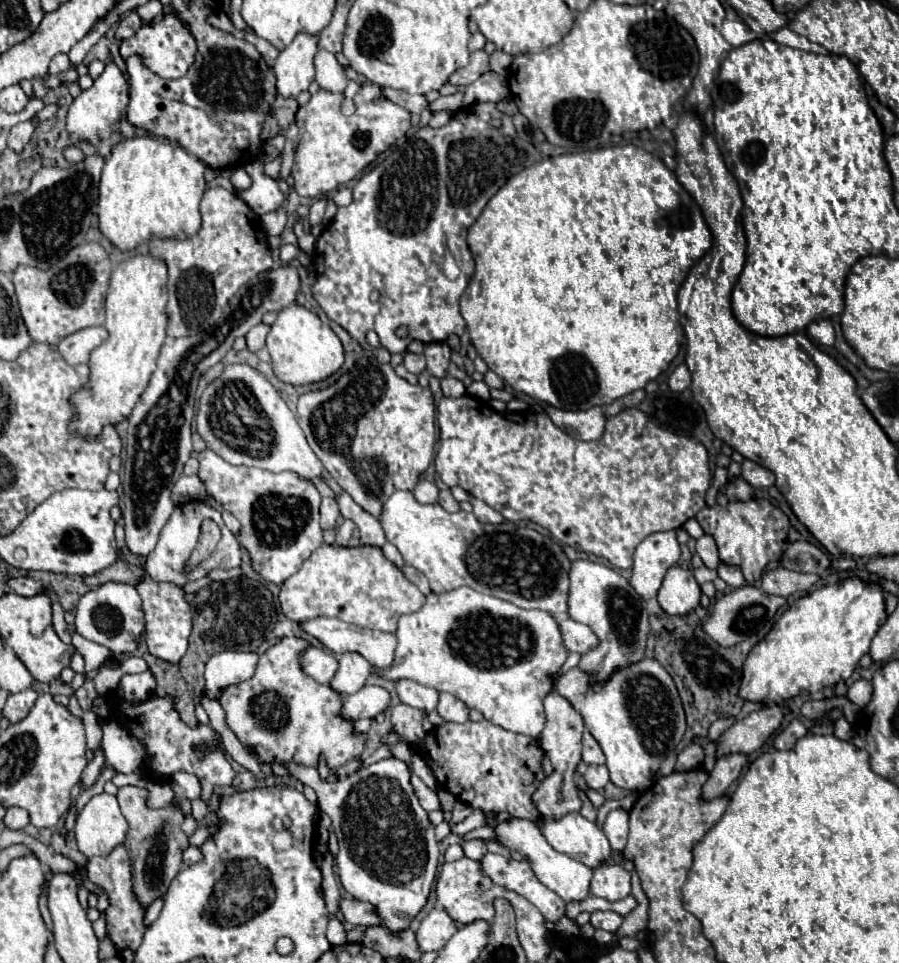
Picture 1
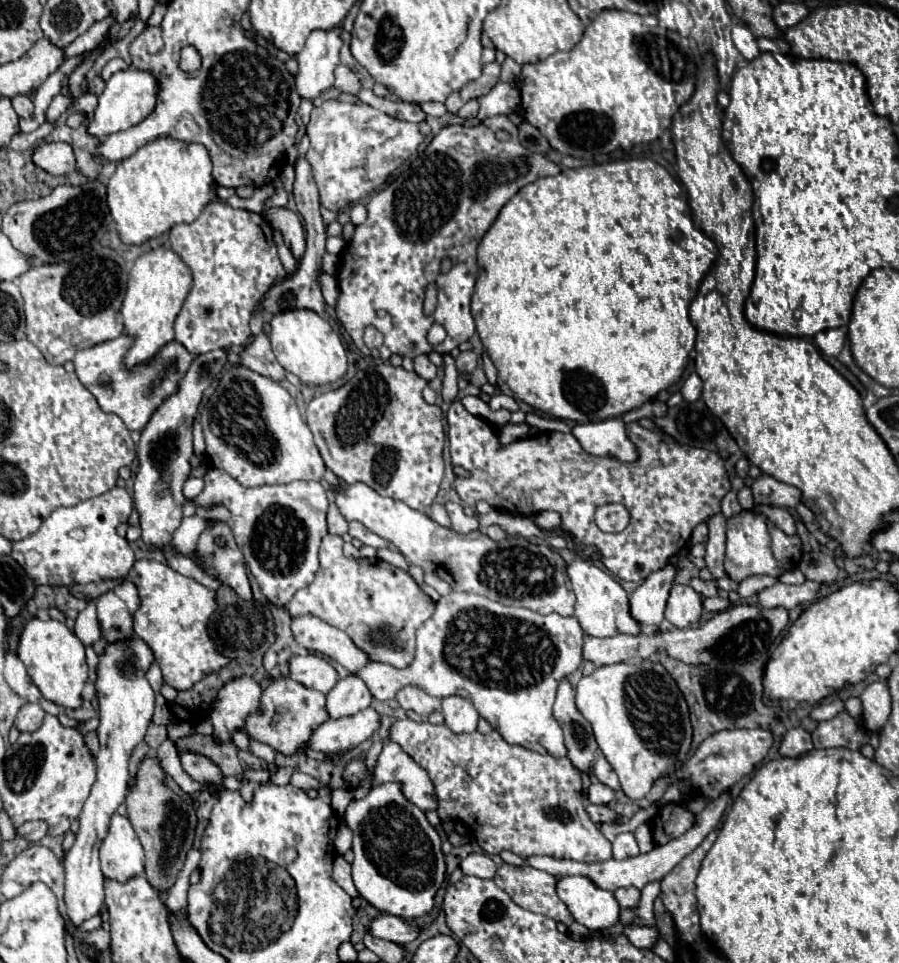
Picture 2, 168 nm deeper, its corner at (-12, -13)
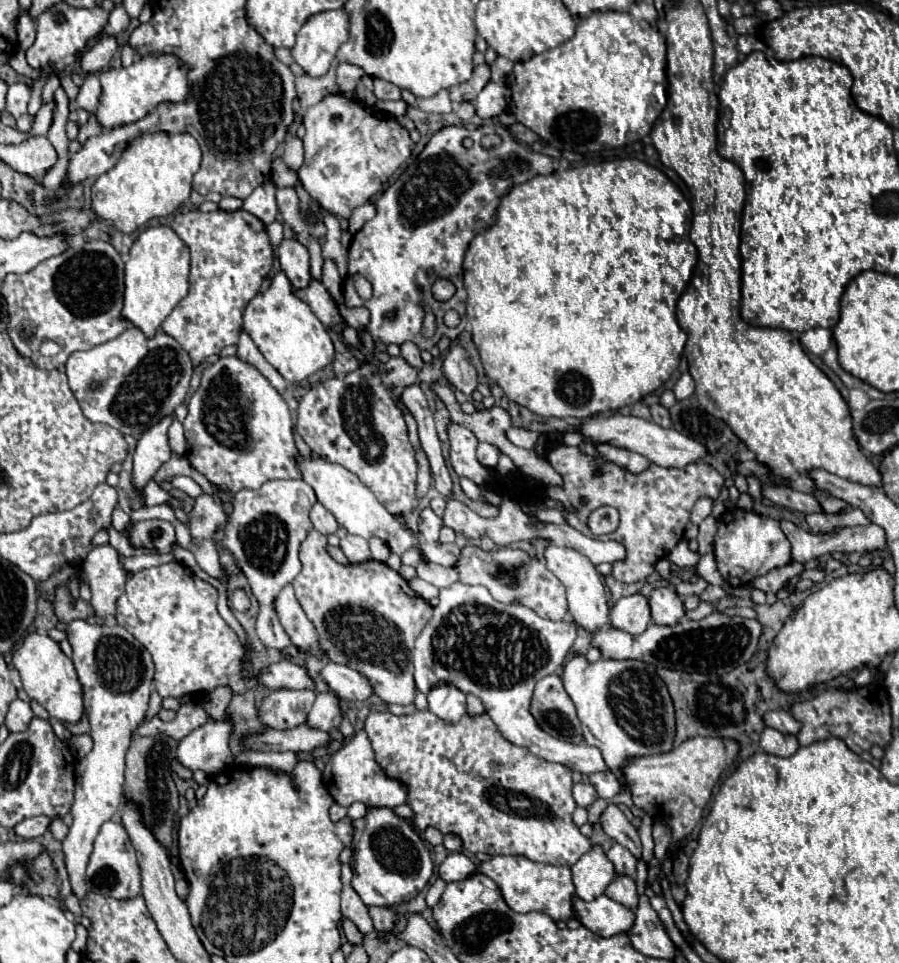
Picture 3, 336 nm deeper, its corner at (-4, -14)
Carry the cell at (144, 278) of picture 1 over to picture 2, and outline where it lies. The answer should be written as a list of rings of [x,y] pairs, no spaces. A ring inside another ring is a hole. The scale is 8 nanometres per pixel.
[[[157,247],[137,257],[129,273],[129,287],[121,309],[125,331],[135,337],[133,347],[125,355],[129,367],[153,357],[163,345],[175,339],[173,321],[179,315],[191,285],[191,269],[171,247]]]

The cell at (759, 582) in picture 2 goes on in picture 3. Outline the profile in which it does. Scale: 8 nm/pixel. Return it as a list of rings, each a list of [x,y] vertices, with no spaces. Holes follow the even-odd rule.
[[[789,562],[787,566],[775,568],[775,570],[763,574],[763,576],[759,576],[759,578],[753,578],[751,586],[753,586],[753,588],[759,588],[759,590],[763,590],[763,592],[779,592],[779,590],[783,588],[783,584],[785,584],[789,578],[801,574],[801,570],[803,570],[803,564],[799,564],[799,562]]]

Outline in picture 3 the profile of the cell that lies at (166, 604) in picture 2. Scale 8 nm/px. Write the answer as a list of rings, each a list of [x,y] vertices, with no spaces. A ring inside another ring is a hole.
[[[179,562],[155,566],[133,574],[127,580],[125,594],[117,600],[117,624],[131,632],[153,656],[155,664],[155,688],[161,698],[173,696],[181,698],[185,694],[195,692],[209,692],[217,686],[231,686],[235,692],[245,692],[255,684],[265,684],[271,690],[277,688],[291,688],[291,690],[315,690],[315,682],[309,676],[305,666],[299,666],[287,658],[277,664],[267,666],[257,678],[241,678],[241,658],[243,646],[237,634],[227,626],[227,622],[217,612],[217,590],[209,582],[197,578],[187,566]]]

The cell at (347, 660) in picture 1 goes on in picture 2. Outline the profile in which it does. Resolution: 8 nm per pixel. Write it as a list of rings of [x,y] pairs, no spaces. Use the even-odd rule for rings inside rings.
[[[347,675],[345,679],[341,679],[325,697],[327,697],[325,707],[327,707],[329,719],[355,715],[367,709],[373,699],[371,693],[367,693],[367,687],[363,685],[363,681],[359,681],[359,677],[355,675]]]

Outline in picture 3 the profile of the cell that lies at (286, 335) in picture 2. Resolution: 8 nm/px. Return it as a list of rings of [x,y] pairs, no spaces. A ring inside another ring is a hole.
[[[279,270],[273,276],[273,282],[267,292],[257,294],[243,314],[243,328],[253,338],[265,360],[287,380],[287,382],[301,382],[307,376],[323,370],[331,364],[335,356],[333,342],[329,332],[319,322],[319,318],[311,312],[311,308],[301,302],[293,294],[293,286],[289,278]]]

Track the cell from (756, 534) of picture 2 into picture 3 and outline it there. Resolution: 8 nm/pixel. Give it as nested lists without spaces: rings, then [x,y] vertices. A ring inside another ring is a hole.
[[[741,508],[727,510],[719,518],[719,530],[715,536],[715,562],[725,582],[731,586],[745,586],[755,576],[767,574],[773,568],[785,566],[791,562],[791,544],[779,528],[779,522],[755,512]]]

